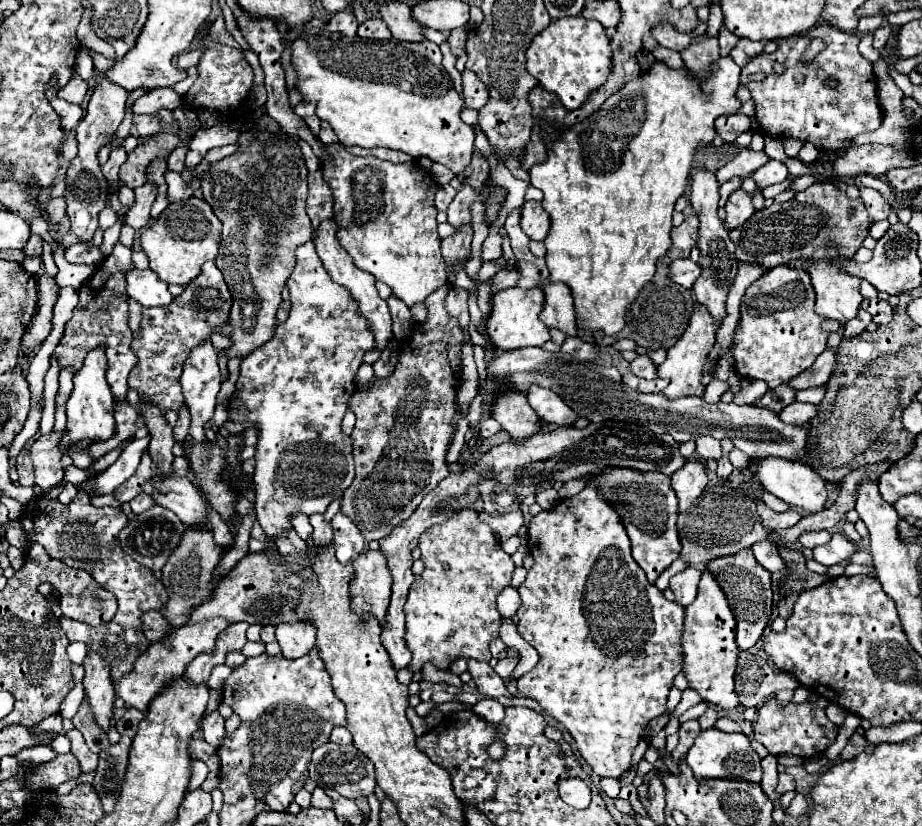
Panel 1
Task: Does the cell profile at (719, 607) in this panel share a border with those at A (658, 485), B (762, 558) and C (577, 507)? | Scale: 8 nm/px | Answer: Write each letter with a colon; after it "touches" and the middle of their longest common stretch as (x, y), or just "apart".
A: apart
B: apart
C: touches (680, 641)

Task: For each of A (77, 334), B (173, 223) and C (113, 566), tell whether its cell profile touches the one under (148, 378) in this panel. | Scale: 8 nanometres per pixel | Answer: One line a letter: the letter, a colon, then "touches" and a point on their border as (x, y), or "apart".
A: touches (135, 359)
B: touches (200, 272)
C: apart

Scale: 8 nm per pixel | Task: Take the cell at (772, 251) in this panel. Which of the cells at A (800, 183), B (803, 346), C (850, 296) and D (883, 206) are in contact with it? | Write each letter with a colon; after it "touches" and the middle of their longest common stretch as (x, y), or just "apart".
A: touches (807, 186)
B: touches (781, 264)
C: touches (826, 258)
D: touches (865, 208)

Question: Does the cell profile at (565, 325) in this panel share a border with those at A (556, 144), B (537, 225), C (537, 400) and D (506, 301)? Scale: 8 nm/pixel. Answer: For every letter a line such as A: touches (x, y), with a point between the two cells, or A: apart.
A: touches (573, 299)
B: apart
C: apart
D: touches (542, 309)

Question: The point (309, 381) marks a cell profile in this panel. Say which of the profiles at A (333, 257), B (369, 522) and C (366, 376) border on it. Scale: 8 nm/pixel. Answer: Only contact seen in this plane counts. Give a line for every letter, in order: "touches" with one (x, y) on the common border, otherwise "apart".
A: touches (347, 291)
B: touches (353, 466)
C: touches (355, 374)

